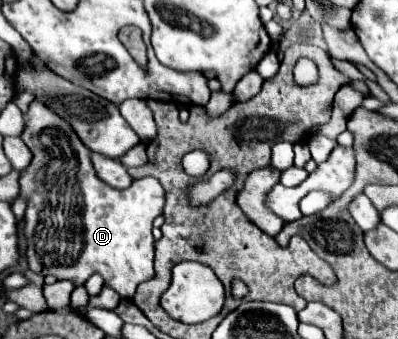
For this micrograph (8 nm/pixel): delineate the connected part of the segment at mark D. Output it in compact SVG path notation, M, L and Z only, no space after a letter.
M32 101L28 111L26 111L26 127L20 135L20 139L28 145L28 149L32 151L32 161L30 165L20 173L20 197L26 199L26 217L24 217L24 237L26 237L26 261L28 261L28 267L30 271L46 277L46 275L54 275L56 279L66 279L66 281L72 281L76 287L84 285L88 277L92 277L94 273L102 275L104 279L104 285L114 289L120 297L124 299L130 299L134 297L136 293L136 287L148 279L154 277L154 237L152 237L152 221L162 213L162 205L164 205L164 191L162 191L162 185L154 179L154 177L142 177L142 179L136 179L128 189L112 189L108 187L106 183L102 183L96 173L94 173L94 167L90 163L90 151L82 145L82 141L78 139L78 135L70 129L70 125L60 119L56 113L52 113L46 105L42 105L40 101Z

